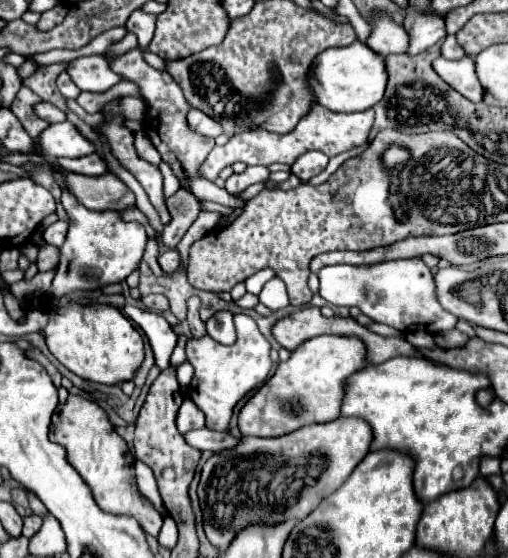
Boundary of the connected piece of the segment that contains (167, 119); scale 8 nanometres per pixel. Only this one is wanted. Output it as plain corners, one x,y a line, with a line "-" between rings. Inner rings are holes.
132,49
122,57
116,57
114,61
110,61
110,69
120,75
126,81
132,81
138,85
140,95
146,103
146,117
142,121
142,129
144,133
150,137
152,145
156,147
156,151
160,153
162,161
170,165
170,169
174,171
174,175
180,181
180,187
190,191
190,179
200,177
200,165
206,159
206,155
212,151
214,147
214,139
212,137
202,137
200,133
190,131
188,121
186,121
186,113
192,109
190,103
184,99
182,89
176,85
176,81
166,73
166,71
158,71
154,67
150,67
144,59
142,59
142,49

